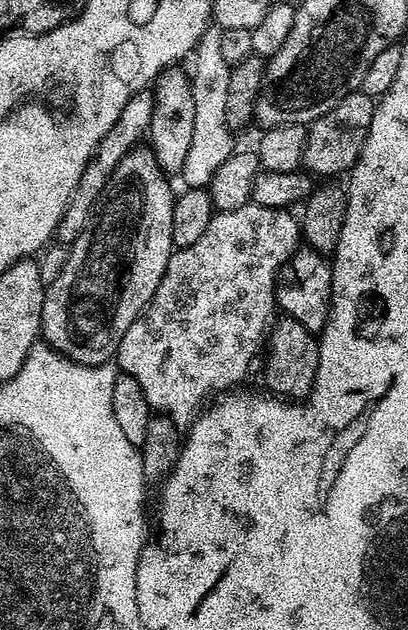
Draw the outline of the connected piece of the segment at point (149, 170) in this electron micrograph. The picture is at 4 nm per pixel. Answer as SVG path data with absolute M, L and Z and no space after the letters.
M148 146L131 149L117 165L112 165L109 179L105 181L105 189L102 190L101 196L95 202L93 211L89 213L89 221L85 224L85 229L79 234L79 238L73 240L71 247L68 249L68 252L70 251L69 257L66 258L65 265L61 268L61 273L53 281L51 279L48 281L45 290L41 336L44 343L60 352L65 359L73 360L77 364L87 364L90 366L110 363L116 357L119 350L119 342L123 342L123 334L129 329L131 322L135 322L141 316L141 313L149 307L155 290L159 290L159 282L167 270L167 262L175 251L173 239L171 238L171 210L173 209L175 191L173 192L172 186L169 185L169 180L170 177L159 166L153 149Z

